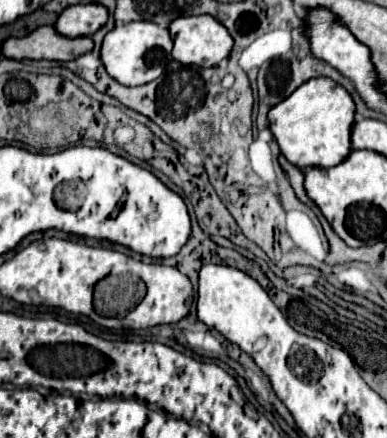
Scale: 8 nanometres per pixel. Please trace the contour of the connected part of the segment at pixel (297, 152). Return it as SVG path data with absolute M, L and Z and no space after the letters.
M308 79L268 111L268 127L280 145L282 155L298 167L334 167L344 161L350 147L350 129L354 123L354 101L348 91L332 79Z

